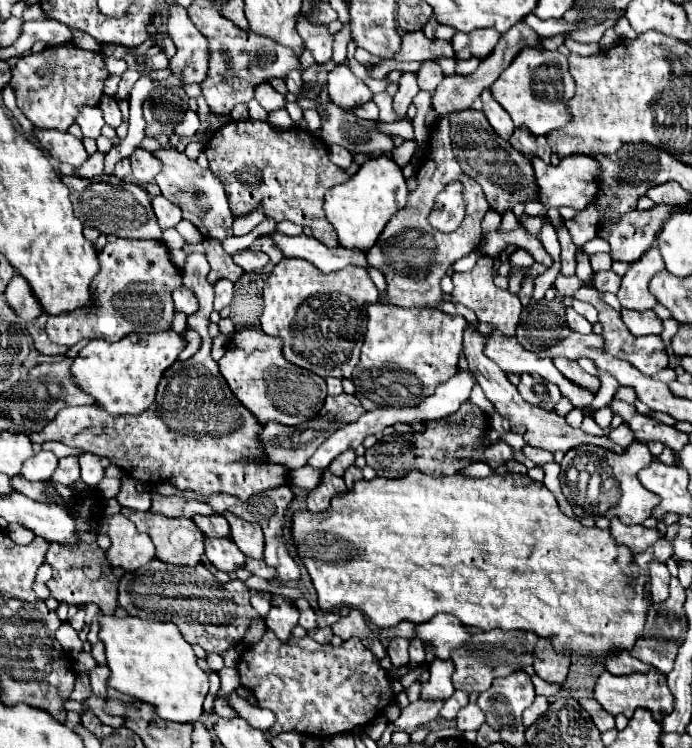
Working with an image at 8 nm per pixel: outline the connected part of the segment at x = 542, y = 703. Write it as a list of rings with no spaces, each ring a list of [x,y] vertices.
[[[536,697],[534,703],[522,713],[522,715],[524,715],[522,721],[526,723],[526,727],[530,727],[546,709],[548,709],[548,699],[546,699],[546,697]]]

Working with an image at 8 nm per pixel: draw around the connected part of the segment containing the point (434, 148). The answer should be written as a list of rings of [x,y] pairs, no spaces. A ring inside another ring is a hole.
[[[446,117],[440,119],[440,123],[432,129],[428,139],[428,159],[420,163],[420,169],[416,173],[418,187],[410,193],[410,199],[394,219],[386,225],[386,231],[378,237],[378,243],[366,251],[366,259],[372,267],[384,273],[388,283],[388,303],[400,305],[400,307],[434,307],[442,301],[442,289],[440,279],[446,275],[446,269],[458,261],[460,257],[474,251],[482,241],[482,231],[478,231],[478,223],[490,209],[482,187],[474,183],[474,179],[466,177],[456,163],[452,139],[450,139],[450,123]],[[452,181],[460,181],[464,185],[466,193],[466,219],[462,225],[452,233],[440,233],[428,223],[428,215],[432,211],[436,195]]]

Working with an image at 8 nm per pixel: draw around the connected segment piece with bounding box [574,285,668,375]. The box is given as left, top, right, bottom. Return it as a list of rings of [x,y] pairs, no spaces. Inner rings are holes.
[[[582,285],[576,293],[574,293],[574,299],[580,299],[580,301],[586,301],[590,305],[594,305],[598,309],[598,321],[602,325],[602,337],[604,337],[604,347],[606,351],[612,355],[612,357],[618,357],[618,359],[624,359],[628,363],[632,363],[636,369],[640,369],[644,375],[654,375],[658,373],[660,369],[668,367],[668,351],[666,351],[666,345],[664,341],[660,339],[660,335],[646,335],[646,337],[634,337],[630,335],[630,331],[626,329],[626,325],[622,323],[622,317],[620,317],[620,311],[612,309],[610,305],[606,305],[600,297],[600,293],[594,289],[594,287],[588,287],[588,285]]]

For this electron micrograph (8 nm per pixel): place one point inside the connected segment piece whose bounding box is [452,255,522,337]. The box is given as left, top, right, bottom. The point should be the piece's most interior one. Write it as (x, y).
(497, 309)

